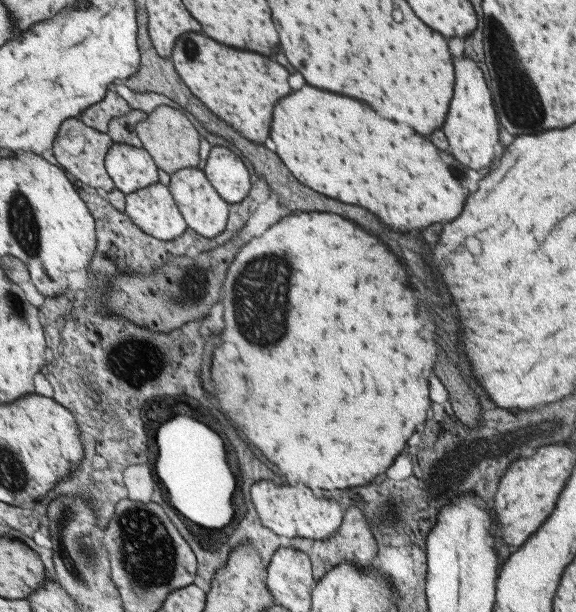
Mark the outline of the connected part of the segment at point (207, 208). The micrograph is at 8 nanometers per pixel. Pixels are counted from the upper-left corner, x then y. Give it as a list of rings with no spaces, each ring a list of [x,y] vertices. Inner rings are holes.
[[[197,167],[182,168],[169,174],[170,179],[167,186],[191,230],[205,238],[217,237],[229,223],[229,206],[218,191],[211,186],[210,179]]]

